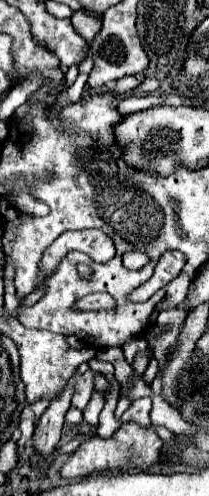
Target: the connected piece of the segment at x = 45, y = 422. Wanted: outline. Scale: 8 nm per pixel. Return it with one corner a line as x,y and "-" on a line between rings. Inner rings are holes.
65,388
55,400
51,400
49,408
43,412
43,416
39,418
39,424
35,428
35,448
43,454
49,456
57,442
61,440
61,426
65,422
65,412
71,406
71,396
73,396
73,388

